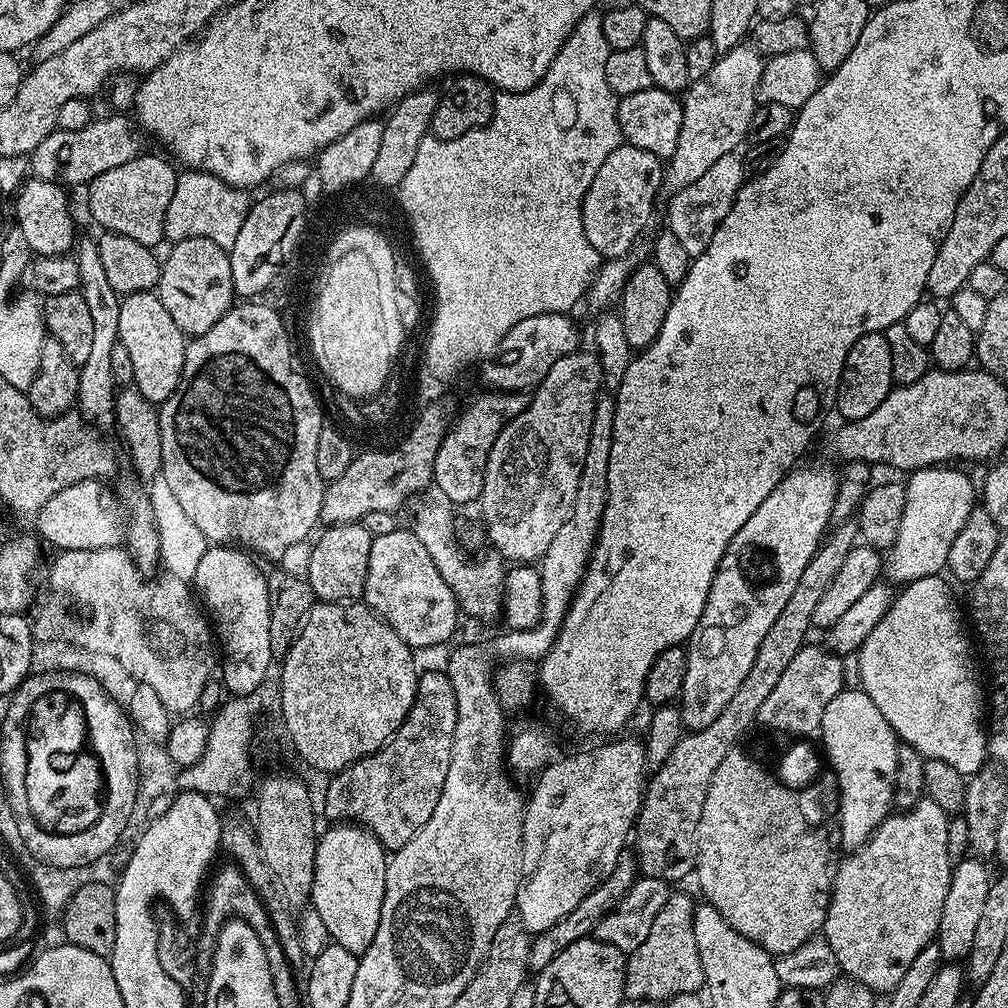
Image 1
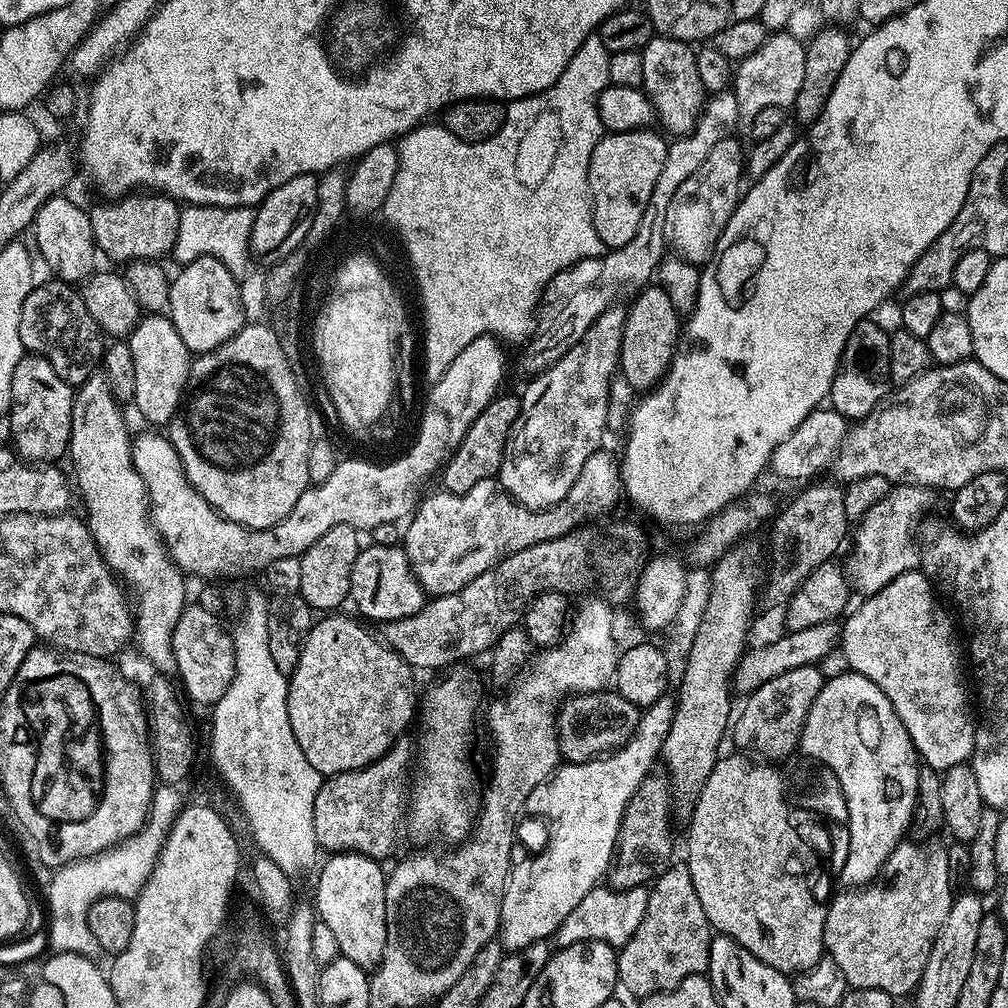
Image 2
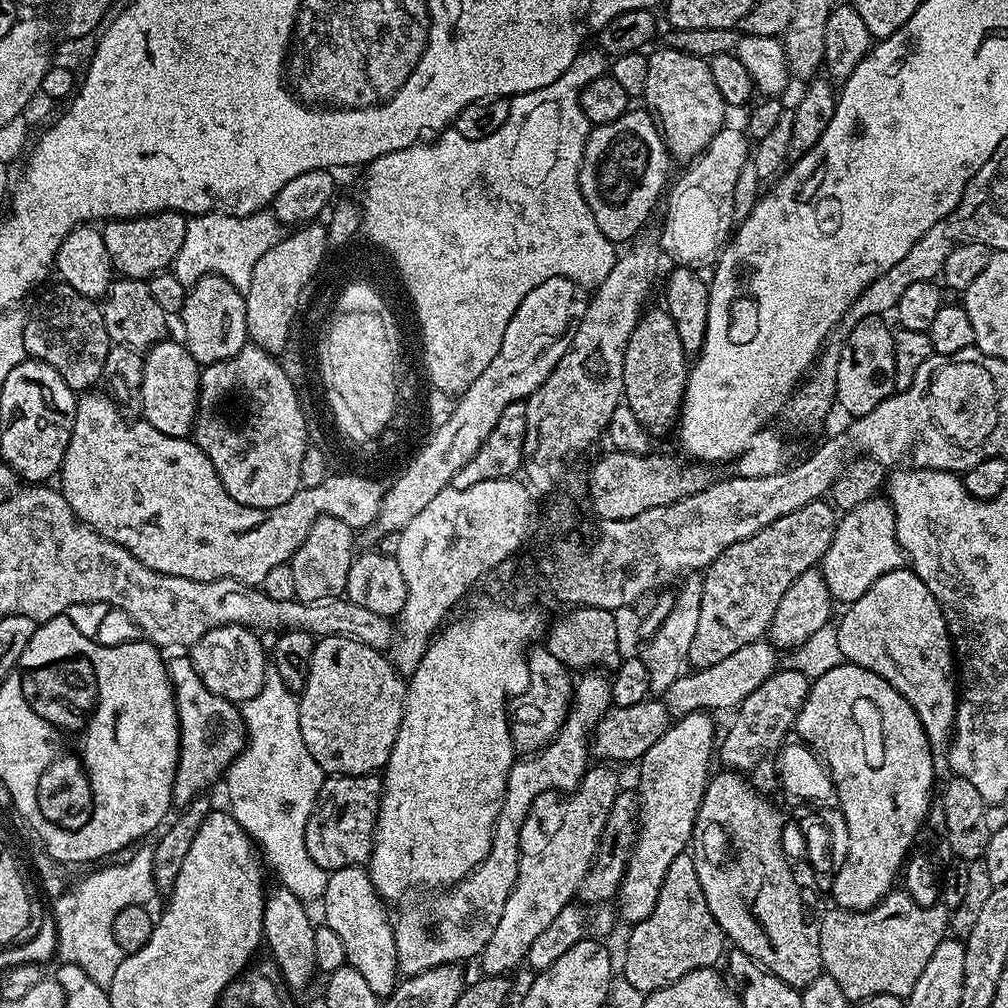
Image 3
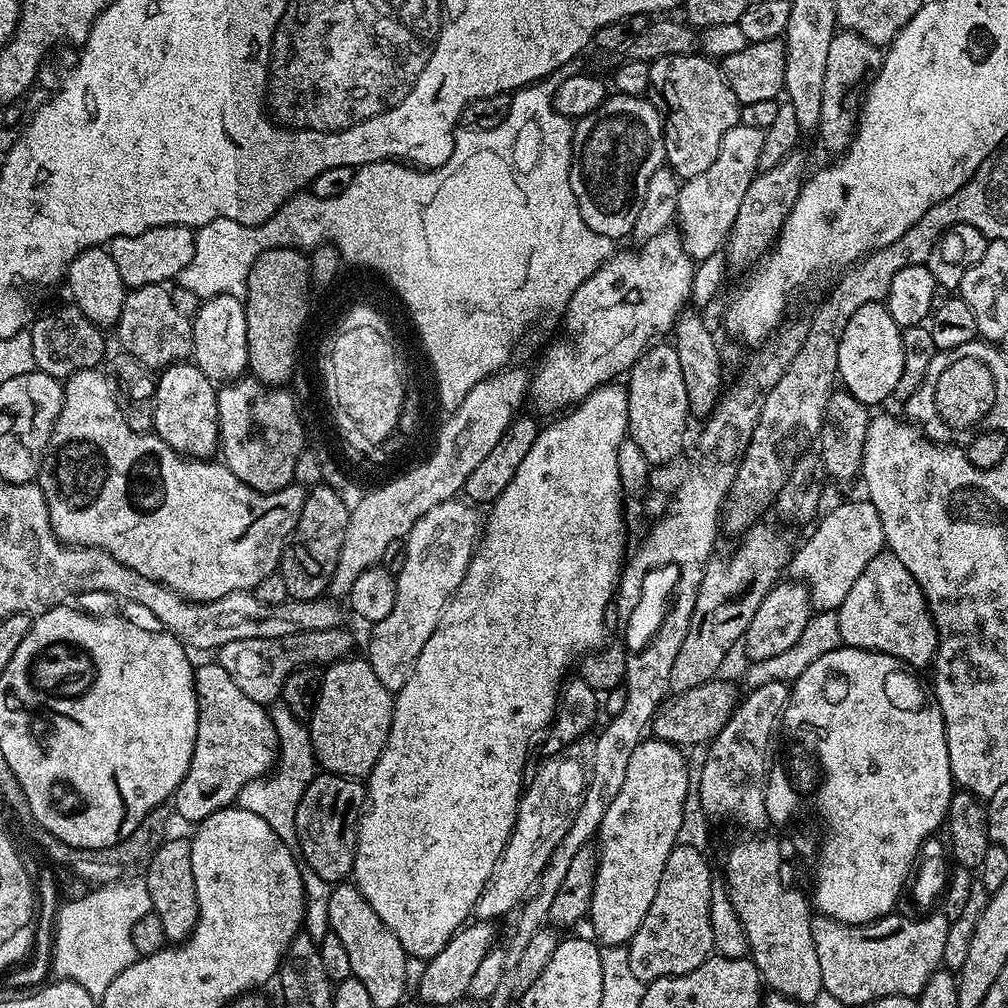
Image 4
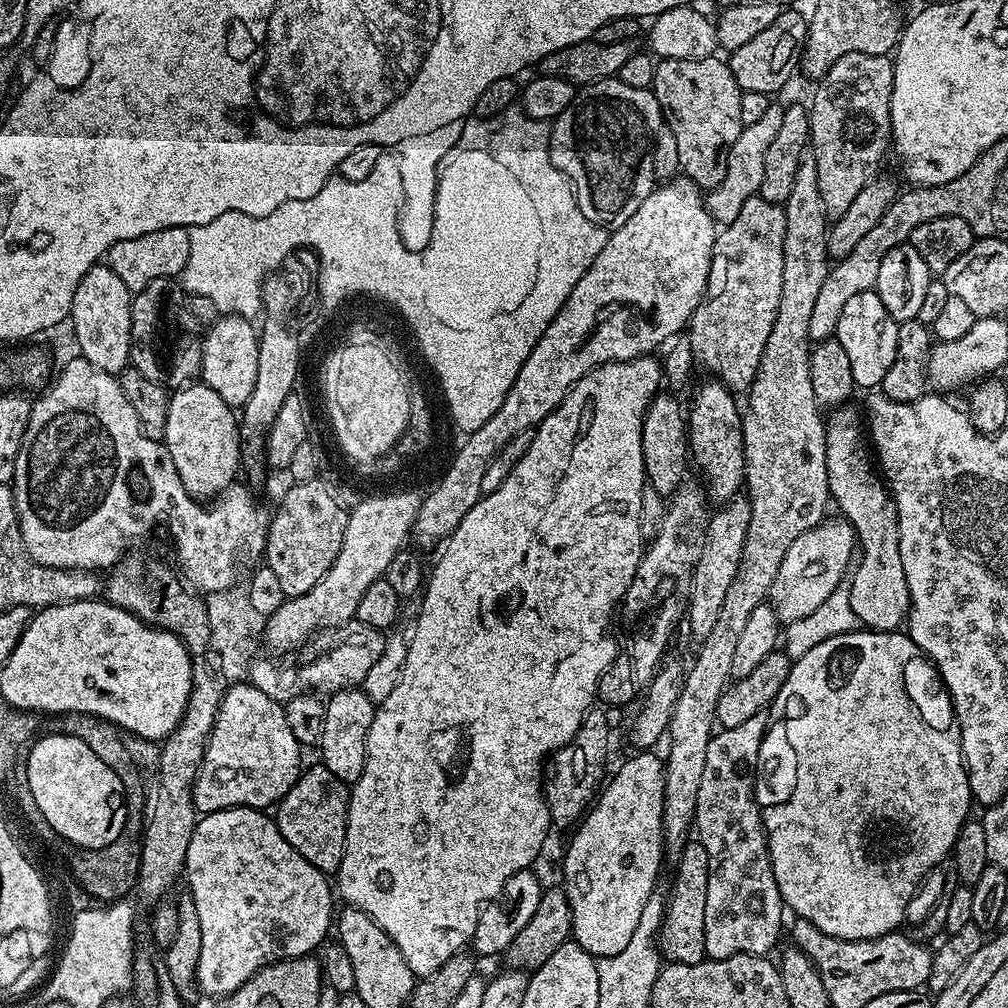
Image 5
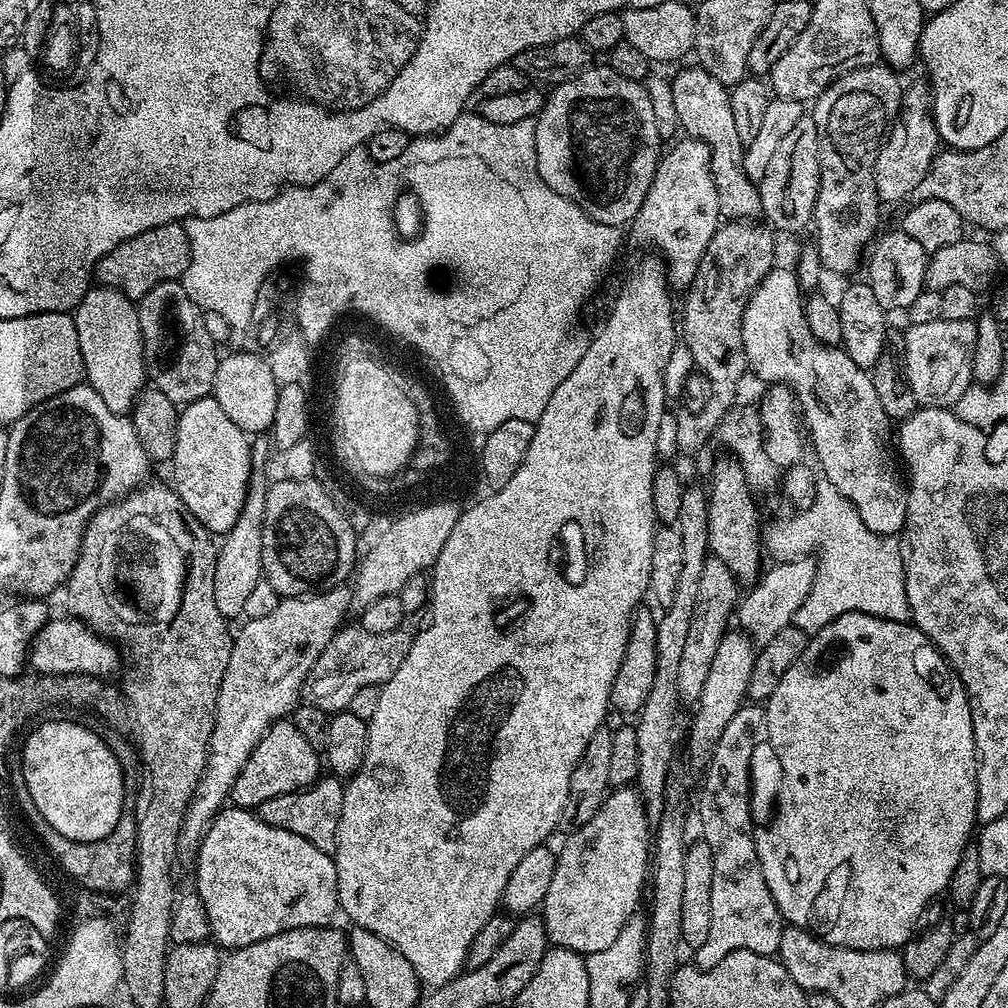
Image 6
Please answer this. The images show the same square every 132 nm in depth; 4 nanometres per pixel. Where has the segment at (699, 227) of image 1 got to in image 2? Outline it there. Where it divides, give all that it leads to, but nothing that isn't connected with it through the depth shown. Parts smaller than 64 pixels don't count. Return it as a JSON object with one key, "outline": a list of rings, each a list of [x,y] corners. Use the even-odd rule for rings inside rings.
{"outline":[[[736,138],[717,142],[714,150],[706,154],[706,162],[678,186],[674,198],[670,198],[670,206],[666,206],[666,230],[664,239],[673,253],[686,258],[690,263],[703,266],[712,257],[718,238],[730,222],[736,205],[740,202],[742,187],[740,179],[746,176],[746,152]]]}

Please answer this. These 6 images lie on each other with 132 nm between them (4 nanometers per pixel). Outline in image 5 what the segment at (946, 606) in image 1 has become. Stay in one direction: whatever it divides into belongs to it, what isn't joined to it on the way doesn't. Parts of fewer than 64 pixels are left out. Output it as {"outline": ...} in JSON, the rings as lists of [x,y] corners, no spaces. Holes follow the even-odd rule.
{"outline":[[[836,406],[831,409],[826,420],[826,466],[828,467],[828,495],[831,503],[840,507],[839,515],[847,520],[856,531],[858,541],[858,563],[851,573],[852,584],[847,585],[850,606],[854,610],[857,621],[865,629],[874,632],[897,631],[907,621],[910,611],[906,574],[902,570],[902,554],[900,553],[900,523],[896,502],[892,499],[885,481],[878,475],[873,461],[860,447],[866,440],[860,437],[862,432],[862,416],[849,406]]]}

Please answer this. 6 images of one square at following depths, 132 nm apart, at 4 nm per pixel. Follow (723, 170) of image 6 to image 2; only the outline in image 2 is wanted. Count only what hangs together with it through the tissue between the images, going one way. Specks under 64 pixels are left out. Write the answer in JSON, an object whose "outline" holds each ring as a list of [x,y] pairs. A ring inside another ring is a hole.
{"outline":[[[656,34],[642,49],[640,57],[644,79],[642,91],[648,95],[655,119],[661,124],[659,127],[665,133],[672,132],[673,137],[685,136],[696,124],[706,99],[702,78],[698,78],[698,62],[693,45],[683,40],[676,40],[672,36]]]}

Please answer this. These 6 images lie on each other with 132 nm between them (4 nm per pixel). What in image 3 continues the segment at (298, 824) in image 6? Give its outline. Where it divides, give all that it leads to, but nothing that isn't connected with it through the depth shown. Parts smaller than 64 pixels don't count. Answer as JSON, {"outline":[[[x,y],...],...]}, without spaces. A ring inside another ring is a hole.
{"outline":[[[329,775],[318,790],[309,821],[306,822],[306,848],[314,862],[331,874],[343,868],[367,865],[372,857],[372,841],[384,785],[379,775]]]}

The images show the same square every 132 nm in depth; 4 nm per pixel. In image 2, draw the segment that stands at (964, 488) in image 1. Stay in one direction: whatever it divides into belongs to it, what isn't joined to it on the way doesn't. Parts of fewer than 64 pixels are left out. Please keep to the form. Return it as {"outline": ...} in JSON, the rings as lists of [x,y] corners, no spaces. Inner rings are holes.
{"outline":[[[898,484],[889,487],[886,498],[882,498],[882,502],[878,502],[878,506],[874,506],[874,510],[870,510],[855,525],[856,541],[852,544],[850,580],[855,591],[857,588],[861,592],[859,594],[861,597],[867,598],[878,594],[878,590],[882,590],[882,586],[890,586],[890,582],[894,582],[898,574],[914,572],[921,567],[922,548],[921,545],[916,545],[916,527],[919,526],[920,519],[931,510],[932,496],[934,496],[933,489],[923,488],[917,484]]]}

